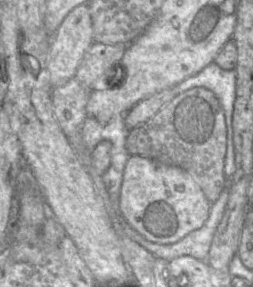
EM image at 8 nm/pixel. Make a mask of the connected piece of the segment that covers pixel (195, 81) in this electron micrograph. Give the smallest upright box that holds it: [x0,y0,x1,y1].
[171,62,236,179]

